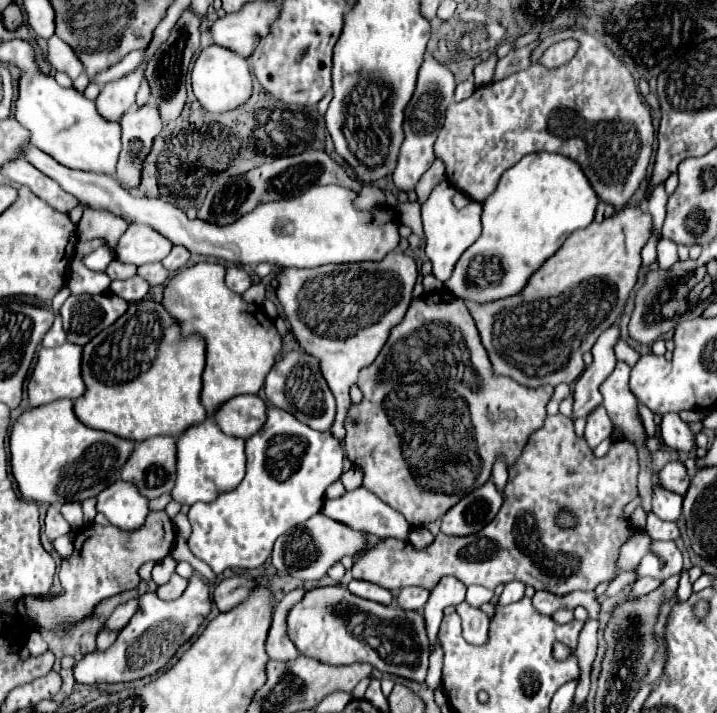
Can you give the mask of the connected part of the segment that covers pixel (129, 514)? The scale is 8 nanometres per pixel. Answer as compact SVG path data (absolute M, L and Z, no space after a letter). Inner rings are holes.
M119 480L97 496L97 510L121 532L135 532L149 516L149 498L141 496L133 484Z

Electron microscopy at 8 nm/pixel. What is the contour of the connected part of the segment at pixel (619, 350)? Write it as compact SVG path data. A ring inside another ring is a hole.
M619 340L619 342L615 344L615 356L617 356L617 360L629 362L631 366L639 360L639 354L637 354L625 340Z

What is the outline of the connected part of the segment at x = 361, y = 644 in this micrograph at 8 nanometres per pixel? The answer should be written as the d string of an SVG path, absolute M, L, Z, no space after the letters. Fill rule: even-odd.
M345 586L315 588L287 614L287 634L303 656L325 664L367 662L373 668L423 682L427 676L429 638L425 618L419 610L405 610L397 598L389 606L353 596Z

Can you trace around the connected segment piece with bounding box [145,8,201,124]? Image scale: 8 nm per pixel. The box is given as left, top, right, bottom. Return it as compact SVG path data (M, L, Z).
M185 8L181 18L177 20L177 24L173 26L167 42L157 50L153 60L147 64L145 78L151 84L153 100L159 106L159 112L161 112L161 118L165 124L175 120L183 110L183 104L187 98L185 96L185 78L187 78L189 62L191 62L193 54L199 50L199 40L201 40L201 16L197 16L191 8Z

